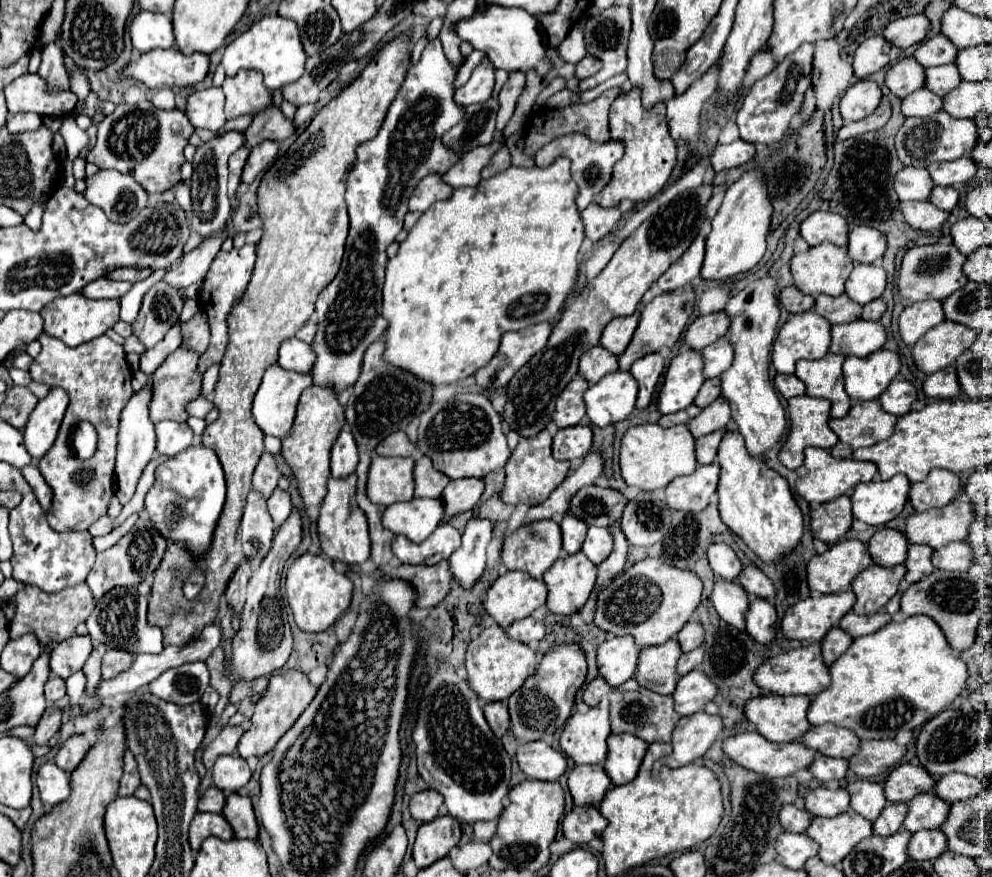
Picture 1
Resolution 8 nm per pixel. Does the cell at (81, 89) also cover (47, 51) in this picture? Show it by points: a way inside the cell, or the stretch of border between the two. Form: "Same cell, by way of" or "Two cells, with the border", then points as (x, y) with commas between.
Two cells, with the border (55, 43), (55, 45), (57, 45), (57, 47), (61, 50), (61, 53), (63, 54), (63, 61), (69, 76), (70, 90)

